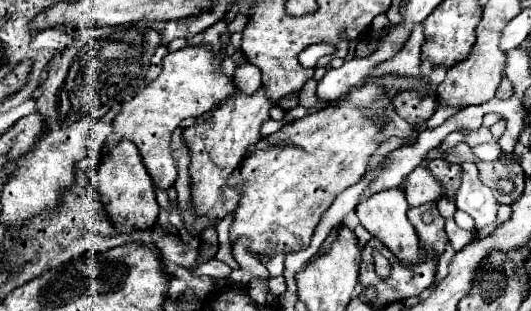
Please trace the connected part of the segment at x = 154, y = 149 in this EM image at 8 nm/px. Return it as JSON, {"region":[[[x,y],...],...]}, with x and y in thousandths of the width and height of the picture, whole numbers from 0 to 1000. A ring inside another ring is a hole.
{"region":[[[348,151],[330,170],[315,170],[307,222],[292,260],[269,280],[247,325],[228,338],[228,363],[213,383],[213,428],[198,453],[198,486],[209,486],[224,453],[239,447],[258,466],[266,518],[288,576],[296,608],[318,608],[333,576],[330,511],[322,498],[322,428],[341,389],[356,376],[379,376],[401,350],[405,325],[427,318],[446,293],[435,248],[420,241],[416,215],[405,222],[409,177],[390,151]]]}

